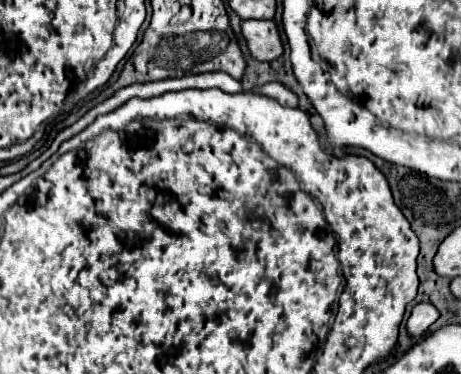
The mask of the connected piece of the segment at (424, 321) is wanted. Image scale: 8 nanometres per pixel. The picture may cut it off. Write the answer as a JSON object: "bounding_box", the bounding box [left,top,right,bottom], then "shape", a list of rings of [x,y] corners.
{"bounding_box":[408,302,438,336],"shape":[[[422,302],[422,304],[416,304],[410,318],[408,318],[408,332],[412,336],[422,336],[430,324],[434,324],[438,318],[438,310],[434,304],[428,304],[428,302]]]}

